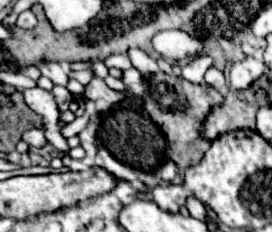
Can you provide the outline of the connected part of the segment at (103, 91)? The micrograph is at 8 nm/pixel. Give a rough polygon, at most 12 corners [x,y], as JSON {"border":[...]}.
{"border":[[100,78],[84,88],[88,100],[110,106],[126,94],[110,90]]}

